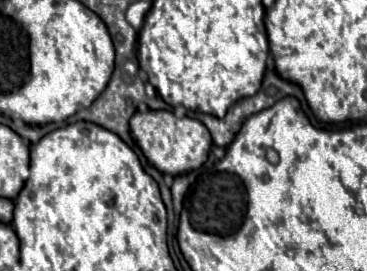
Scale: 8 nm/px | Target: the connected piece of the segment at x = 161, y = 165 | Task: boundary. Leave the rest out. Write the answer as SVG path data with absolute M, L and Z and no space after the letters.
M152 109L144 113L136 111L130 119L130 131L138 147L146 155L148 163L154 165L158 171L170 173L174 177L198 169L208 159L212 147L210 131L200 121L190 117L176 117L170 111L152 111Z

